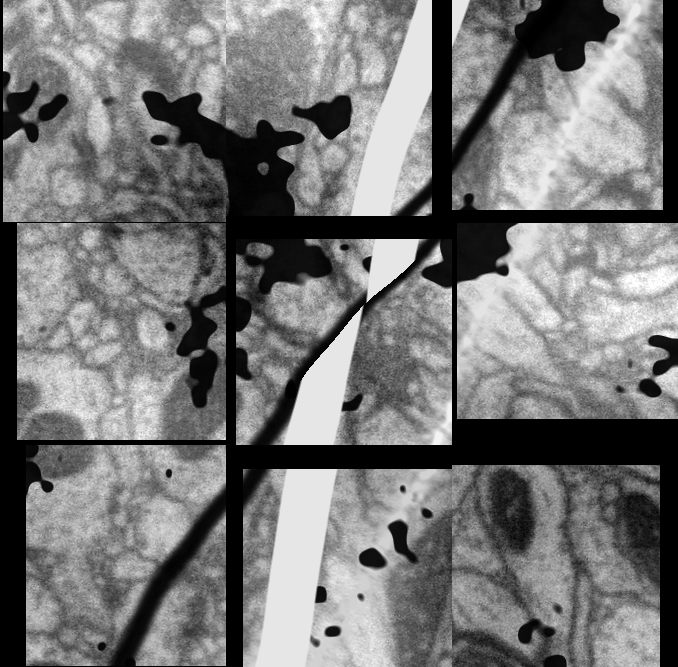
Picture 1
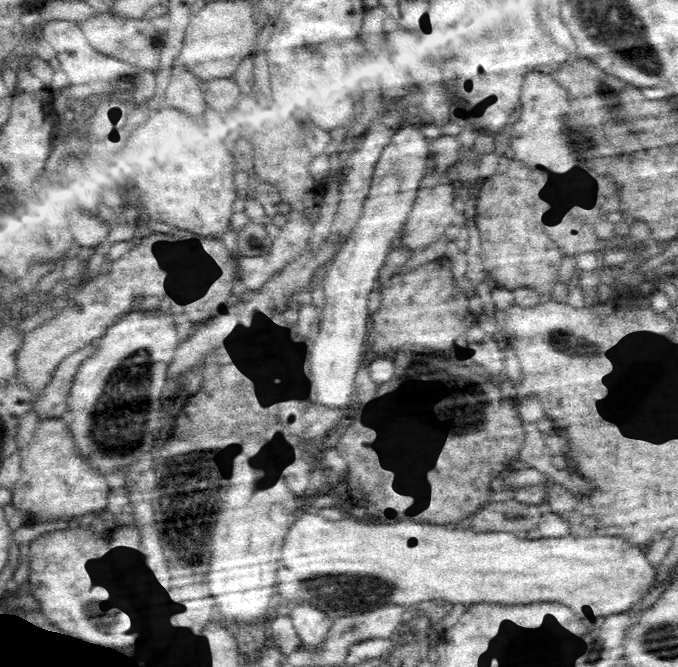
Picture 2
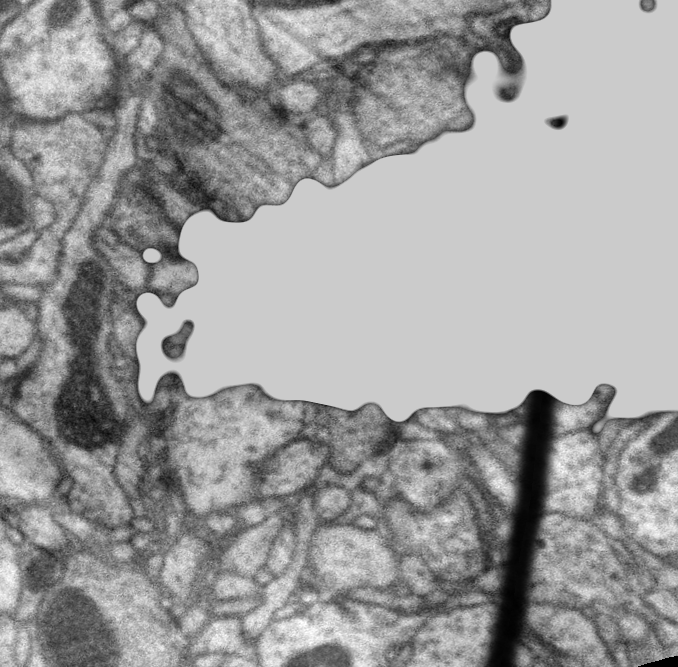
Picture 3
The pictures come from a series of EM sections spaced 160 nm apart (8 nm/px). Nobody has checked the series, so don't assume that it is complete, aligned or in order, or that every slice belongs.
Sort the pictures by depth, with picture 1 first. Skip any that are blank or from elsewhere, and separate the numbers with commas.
1, 2, 3

